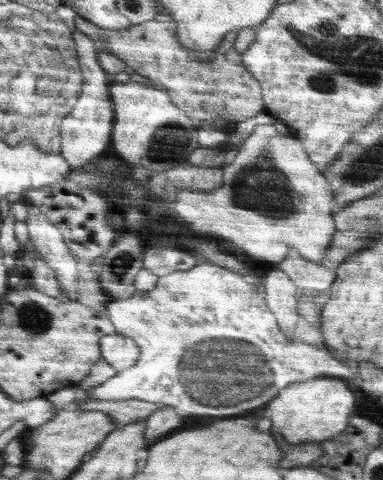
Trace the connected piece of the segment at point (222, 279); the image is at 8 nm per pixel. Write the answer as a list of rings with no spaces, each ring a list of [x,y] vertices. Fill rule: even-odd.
[[[200,262],[188,273],[162,277],[158,289],[138,291],[128,301],[115,299],[110,305],[110,317],[118,333],[136,339],[143,349],[143,357],[133,369],[119,372],[110,381],[90,389],[84,399],[68,404],[67,409],[80,410],[80,403],[84,401],[144,400],[170,405],[182,416],[248,417],[266,409],[276,395],[292,383],[322,376],[350,377],[348,365],[334,359],[332,351],[312,347],[297,338],[288,340],[287,335],[278,333],[274,314],[264,303],[265,293],[258,287],[262,285],[252,285],[224,266]]]

